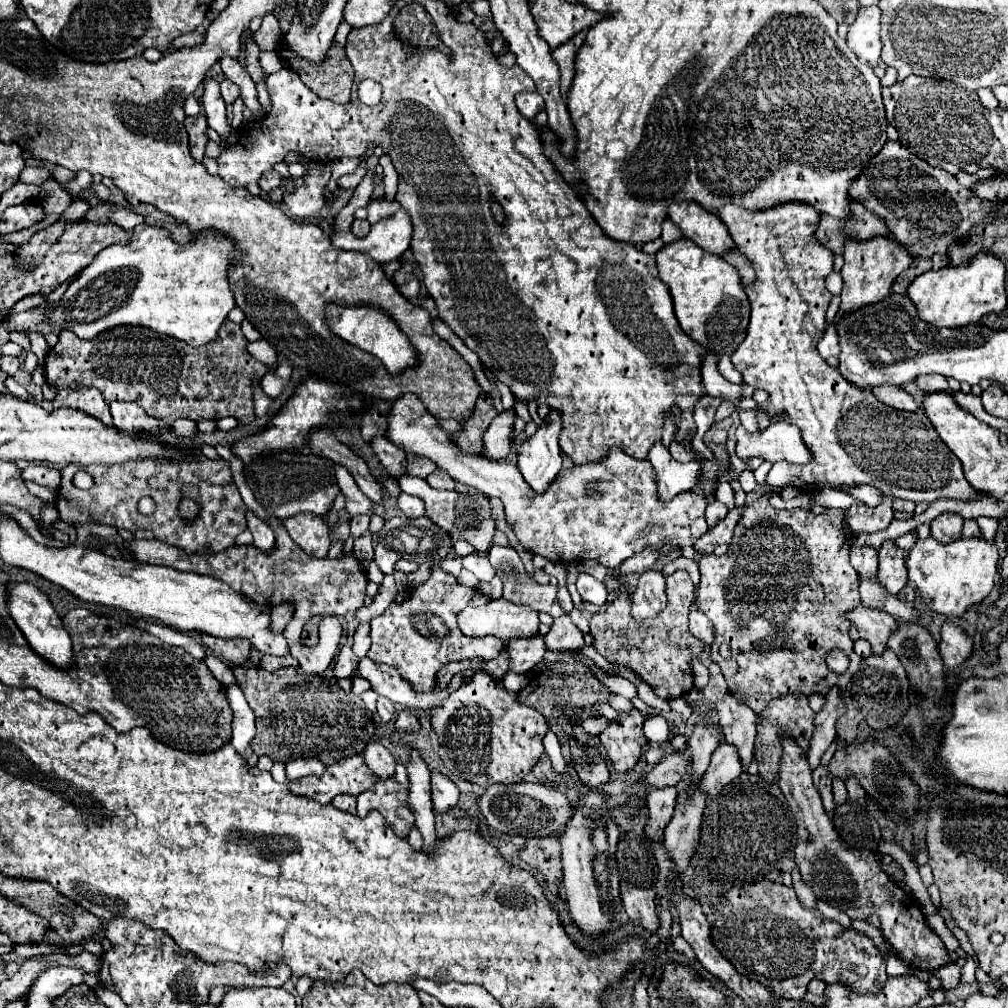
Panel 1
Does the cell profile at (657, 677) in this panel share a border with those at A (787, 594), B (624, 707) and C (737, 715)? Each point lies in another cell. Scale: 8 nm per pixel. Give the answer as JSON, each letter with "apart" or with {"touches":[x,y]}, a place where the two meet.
{"A":{"touches":[694,597]},"B":"apart","C":"apart"}

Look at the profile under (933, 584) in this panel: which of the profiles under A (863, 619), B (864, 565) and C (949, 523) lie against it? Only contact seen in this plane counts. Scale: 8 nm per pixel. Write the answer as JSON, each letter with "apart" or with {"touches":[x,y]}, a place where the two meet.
{"A":"apart","B":"apart","C":{"touches":[942,542]}}

